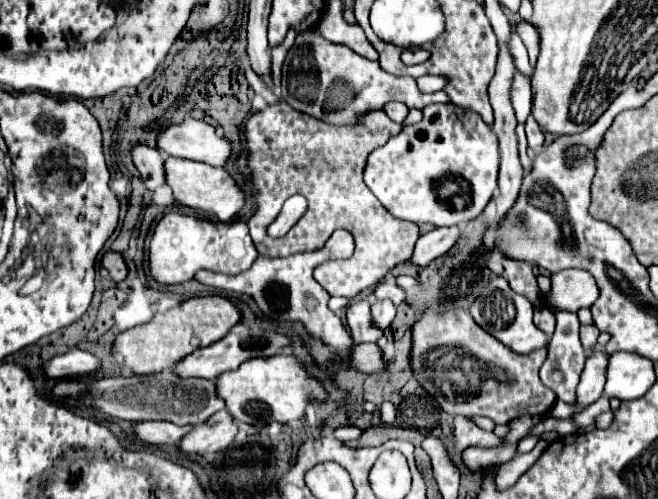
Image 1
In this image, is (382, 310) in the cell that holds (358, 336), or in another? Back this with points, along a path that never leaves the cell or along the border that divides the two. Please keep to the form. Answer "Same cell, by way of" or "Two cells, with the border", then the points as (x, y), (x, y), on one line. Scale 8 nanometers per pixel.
Two cells, with the border (371, 301), (370, 308), (374, 324), (378, 328), (384, 330)

